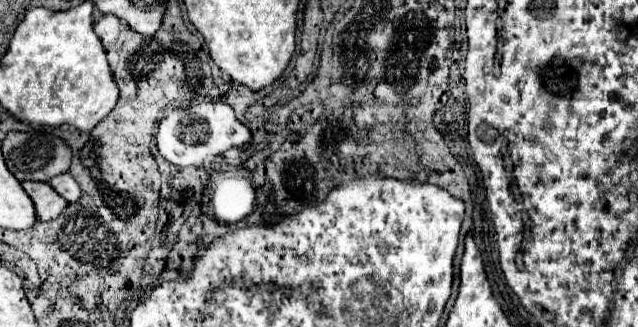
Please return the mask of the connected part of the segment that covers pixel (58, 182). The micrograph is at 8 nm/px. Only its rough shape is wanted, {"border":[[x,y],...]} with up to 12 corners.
{"border":[[69,173],[49,181],[61,197],[75,203],[81,195],[77,181]]}

